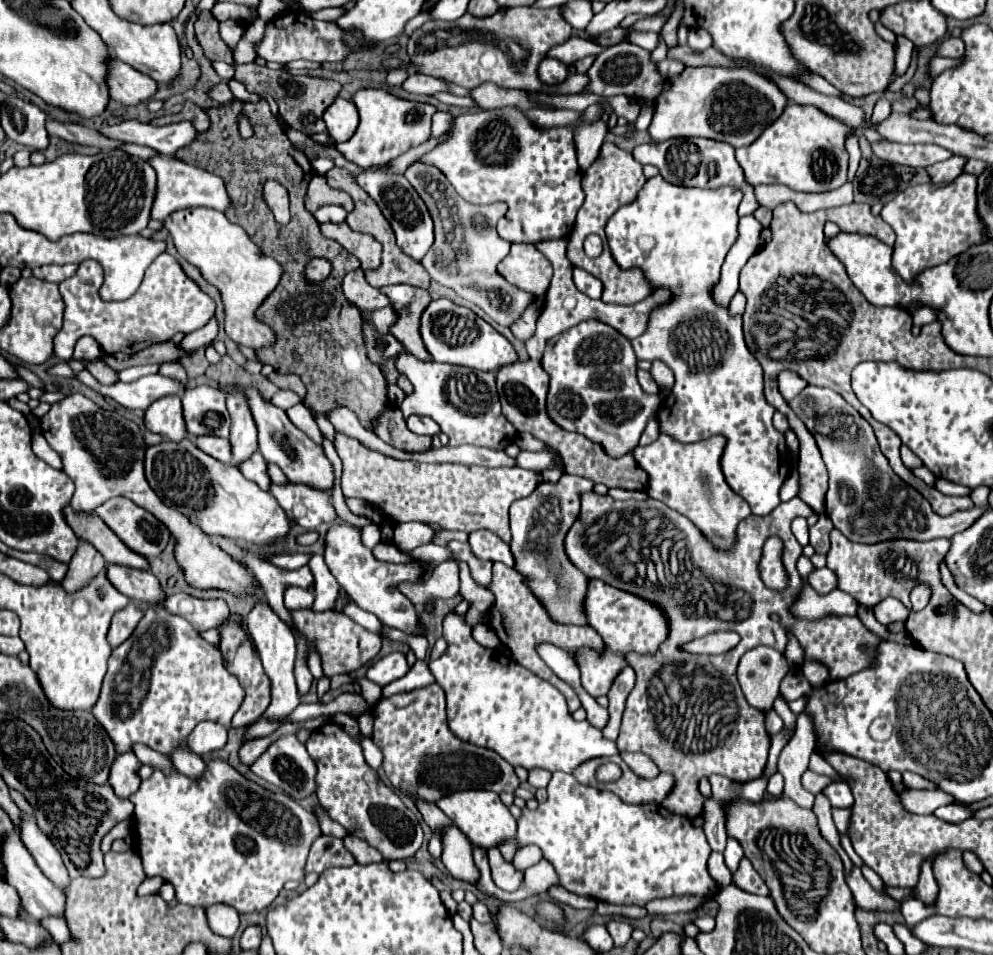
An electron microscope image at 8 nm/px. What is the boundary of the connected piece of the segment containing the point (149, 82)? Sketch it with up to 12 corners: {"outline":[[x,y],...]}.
{"outline":[[108,56],[110,98],[124,106],[146,102],[152,78]]}

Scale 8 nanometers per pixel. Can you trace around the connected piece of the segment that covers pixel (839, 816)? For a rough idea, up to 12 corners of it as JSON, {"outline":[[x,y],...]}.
{"outline":[[834,810],[834,820],[838,822],[838,831],[848,836],[851,811]]}

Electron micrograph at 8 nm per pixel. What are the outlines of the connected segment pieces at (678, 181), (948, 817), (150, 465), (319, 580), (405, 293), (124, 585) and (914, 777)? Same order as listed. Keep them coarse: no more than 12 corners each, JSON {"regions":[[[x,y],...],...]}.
{"regions":[[[704,138],[636,146],[674,186],[744,192],[740,216],[758,202],[734,148]],[[954,802],[934,810],[944,822],[964,822],[974,816],[966,804]],[[188,438],[148,446],[146,480],[208,536],[268,544],[288,516]],[[312,554],[314,576],[314,612],[330,610],[340,586],[324,558]],[[384,286],[396,310],[390,334],[416,358],[430,358],[420,338],[428,290]],[[108,564],[106,576],[124,596],[158,606],[164,592],[148,570]],[[914,772],[902,774],[902,784],[910,790],[936,790],[936,784]]]}

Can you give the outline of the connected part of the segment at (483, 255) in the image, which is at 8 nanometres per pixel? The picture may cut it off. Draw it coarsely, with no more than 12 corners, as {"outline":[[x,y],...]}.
{"outline":[[436,166],[404,174],[428,206],[430,278],[510,326],[532,294],[496,272],[504,202],[460,198]]}

